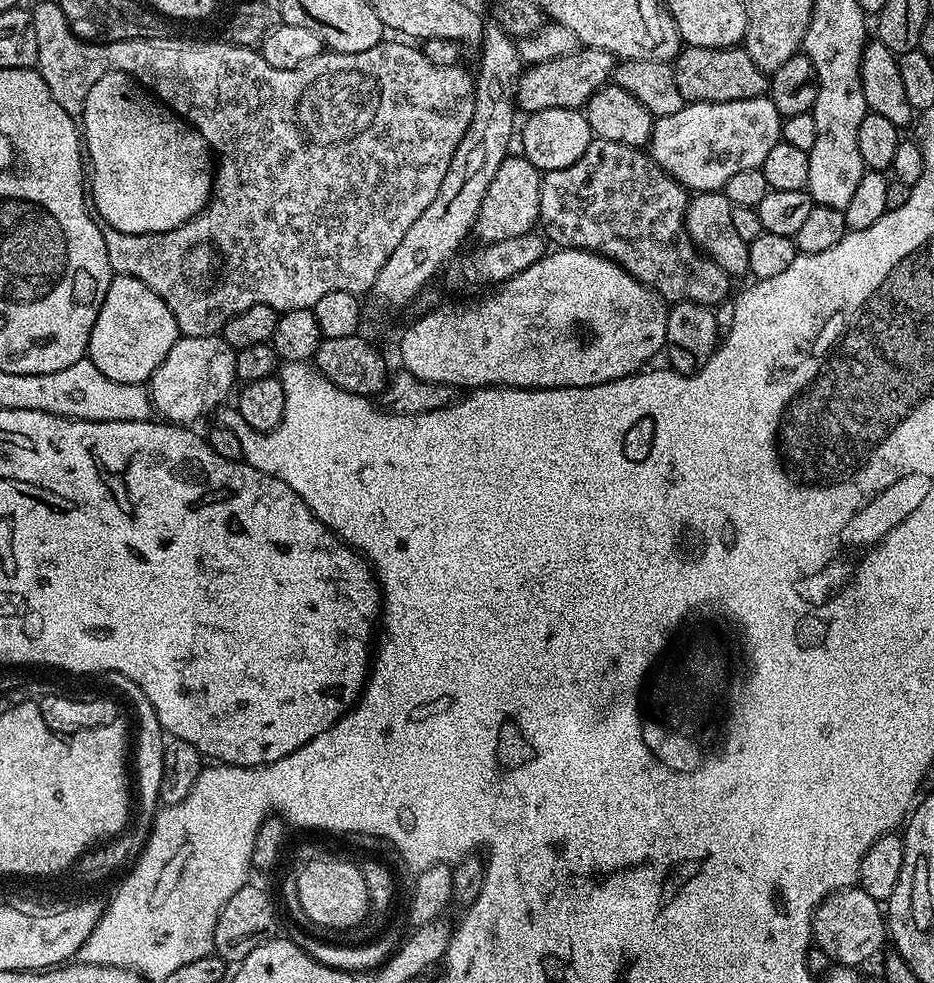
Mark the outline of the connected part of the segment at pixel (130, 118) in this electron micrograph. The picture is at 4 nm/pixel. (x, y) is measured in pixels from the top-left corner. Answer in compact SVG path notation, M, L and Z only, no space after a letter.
M107 72L90 86L90 94L86 94L82 140L90 161L90 200L95 215L106 218L119 232L150 234L174 230L208 207L214 179L214 153L197 128L130 77L128 72Z

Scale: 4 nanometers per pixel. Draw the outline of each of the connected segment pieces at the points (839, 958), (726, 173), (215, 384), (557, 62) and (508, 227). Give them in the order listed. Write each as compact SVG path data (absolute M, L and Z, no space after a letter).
M859 886L841 888L838 892L831 892L831 894L816 907L812 939L815 947L824 950L832 962L864 966L864 963L866 963L883 944L886 944L886 916L878 901L874 898L870 898L870 894L866 894Z
M767 95L758 98L746 98L738 102L702 102L701 104L685 103L678 114L666 114L655 117L652 126L652 141L647 151L652 161L668 176L673 176L679 184L693 193L718 192L733 174L741 170L754 170L766 162L766 154L774 145L781 143L780 126L782 117Z
M220 334L180 336L174 346L170 346L170 354L162 358L162 366L154 370L150 381L150 404L155 415L173 424L192 426L211 408L219 409L227 401L224 399L232 384L237 383L236 353L237 349L231 348Z
M581 46L562 58L527 65L520 73L520 81L516 83L517 109L524 114L555 108L583 109L589 98L613 79L617 63L617 57L606 50Z
M523 154L509 155L508 159L502 162L502 166L498 166L498 174L494 174L494 182L490 182L490 190L486 198L482 198L474 236L484 244L493 244L499 240L533 231L540 218L541 179L542 173Z

